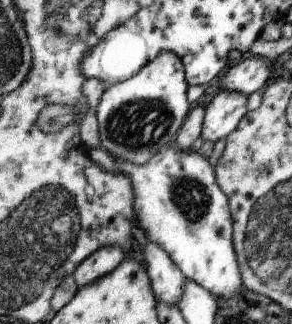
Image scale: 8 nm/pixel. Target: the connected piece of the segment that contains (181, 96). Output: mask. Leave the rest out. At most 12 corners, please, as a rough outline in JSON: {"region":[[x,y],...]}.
{"region":[[157,55],[109,86],[101,146],[149,163],[192,110],[184,60]]}

